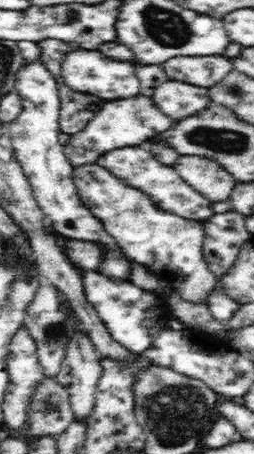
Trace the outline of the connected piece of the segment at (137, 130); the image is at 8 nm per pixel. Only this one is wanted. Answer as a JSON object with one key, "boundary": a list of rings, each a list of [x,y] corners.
{"boundary":[[[138,95],[138,97],[122,99],[122,101],[108,101],[102,107],[102,111],[96,113],[94,119],[88,121],[82,131],[71,136],[70,141],[64,146],[64,153],[74,169],[82,167],[82,165],[96,164],[98,156],[103,153],[122,149],[122,147],[140,145],[146,139],[154,137],[154,133],[162,133],[162,131],[170,129],[172,123],[174,121],[170,121],[170,117],[166,117],[152,103],[150,97]]]}

